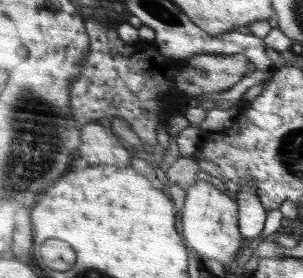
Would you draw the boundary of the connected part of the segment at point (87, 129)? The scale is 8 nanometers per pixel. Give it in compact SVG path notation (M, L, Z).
M92 121L84 124L80 132L82 146L86 146L78 148L82 158L88 158L88 162L104 162L118 168L130 166L130 154L109 127L102 128L100 122Z

